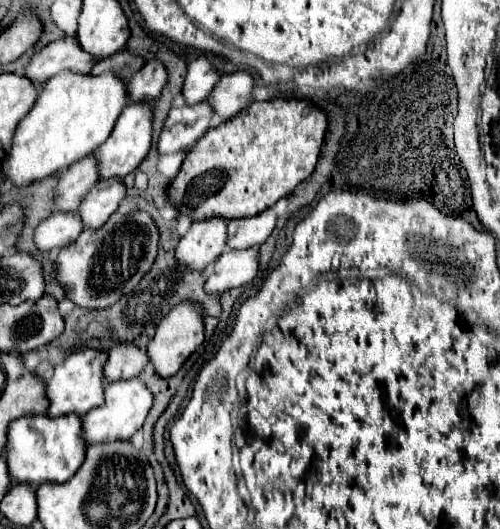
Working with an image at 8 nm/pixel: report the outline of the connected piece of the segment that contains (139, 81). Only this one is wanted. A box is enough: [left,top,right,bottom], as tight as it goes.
[127,59,169,101]

